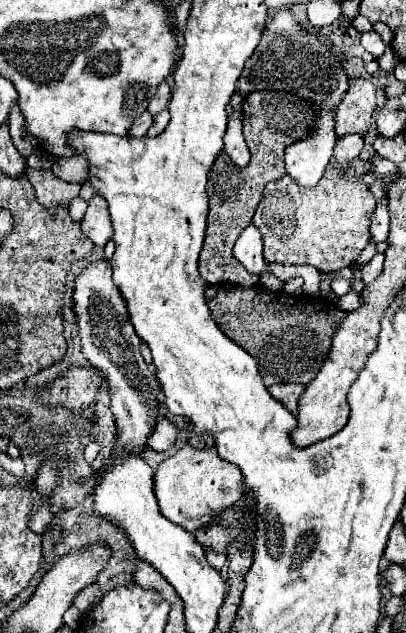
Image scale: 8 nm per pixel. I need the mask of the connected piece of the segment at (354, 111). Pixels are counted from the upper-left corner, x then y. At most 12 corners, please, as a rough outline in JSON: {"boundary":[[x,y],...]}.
{"boundary":[[350,77],[336,109],[336,135],[366,135],[376,85]]}

